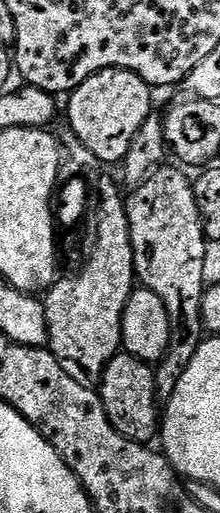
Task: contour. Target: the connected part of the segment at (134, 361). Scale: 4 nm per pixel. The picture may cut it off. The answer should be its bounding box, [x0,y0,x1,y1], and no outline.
[97,352,161,444]

